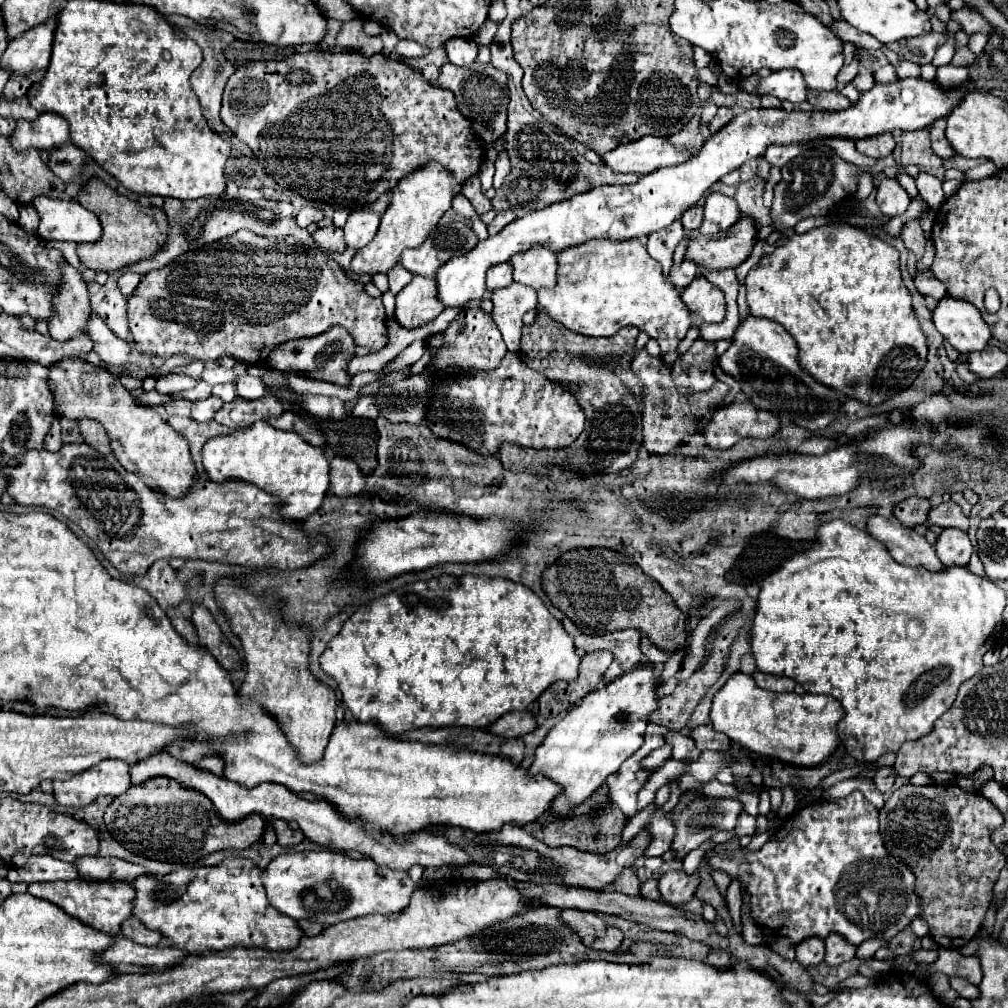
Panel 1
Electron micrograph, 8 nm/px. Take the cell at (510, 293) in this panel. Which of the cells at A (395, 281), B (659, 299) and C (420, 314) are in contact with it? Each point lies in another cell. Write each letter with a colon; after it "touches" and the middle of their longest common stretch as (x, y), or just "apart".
A: apart
B: touches (536, 298)
C: apart

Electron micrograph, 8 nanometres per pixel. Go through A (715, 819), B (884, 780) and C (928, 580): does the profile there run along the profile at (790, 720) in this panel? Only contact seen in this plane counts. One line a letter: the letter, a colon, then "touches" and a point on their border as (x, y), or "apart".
A: apart
B: apart
C: touches (841, 708)

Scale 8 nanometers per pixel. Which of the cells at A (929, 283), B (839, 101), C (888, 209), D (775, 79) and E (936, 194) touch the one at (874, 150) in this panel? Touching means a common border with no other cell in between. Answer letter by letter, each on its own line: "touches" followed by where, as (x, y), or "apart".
A: apart
B: apart
C: apart
D: apart
E: apart

